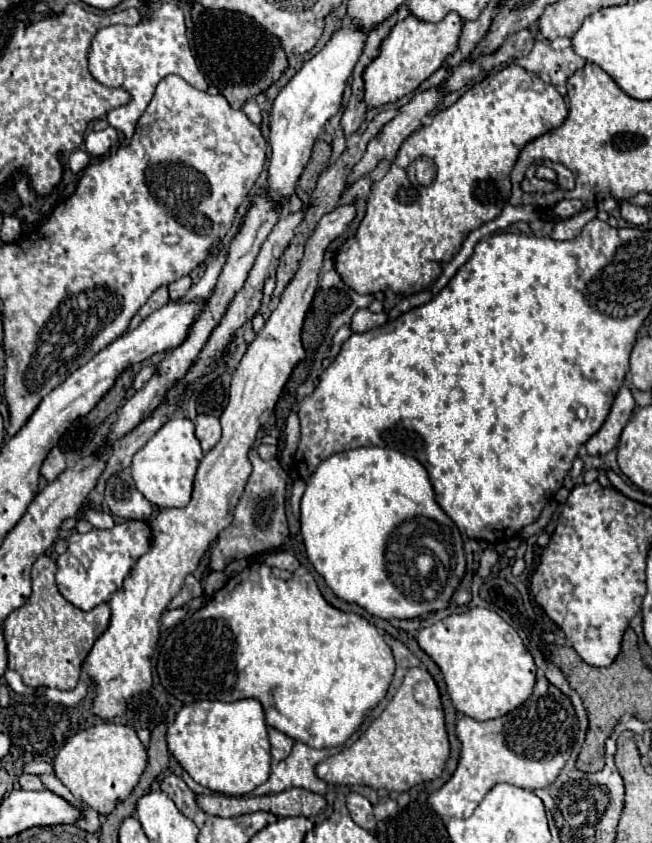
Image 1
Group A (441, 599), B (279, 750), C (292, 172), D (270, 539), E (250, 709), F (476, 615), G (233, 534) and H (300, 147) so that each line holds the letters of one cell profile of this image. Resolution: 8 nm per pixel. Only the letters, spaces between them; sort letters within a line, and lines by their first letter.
A
B
C H
D G
E
F

